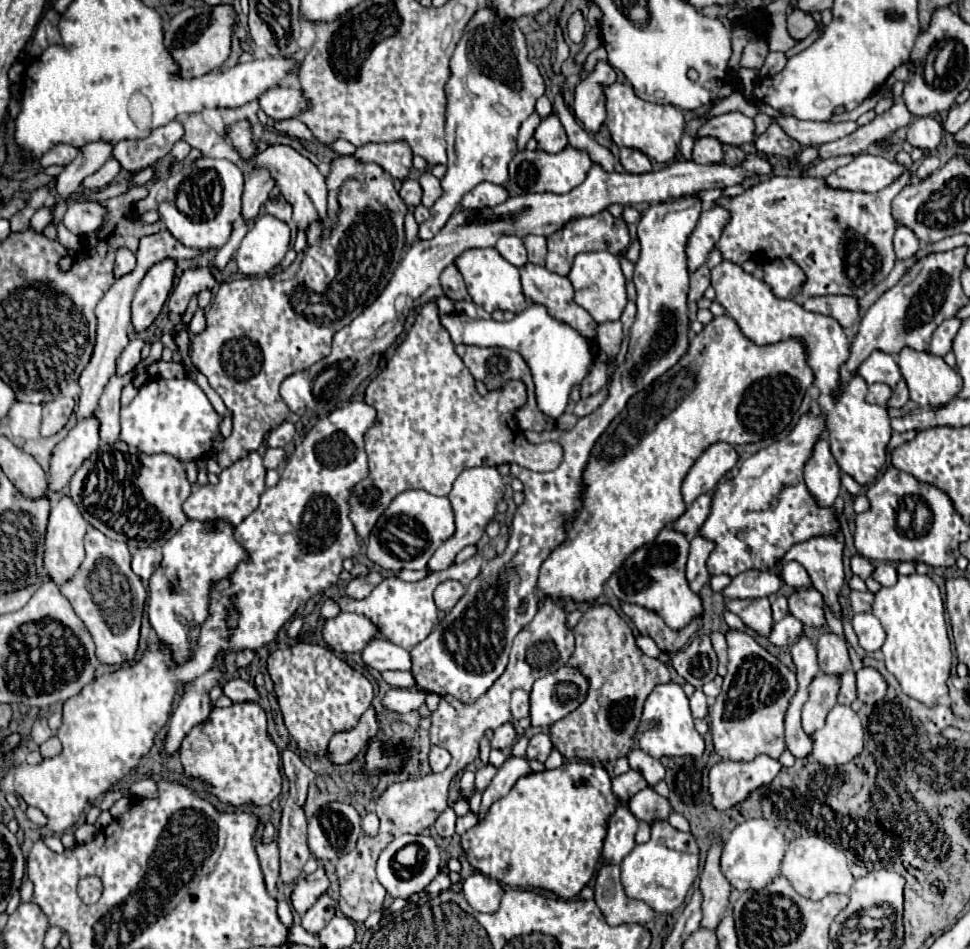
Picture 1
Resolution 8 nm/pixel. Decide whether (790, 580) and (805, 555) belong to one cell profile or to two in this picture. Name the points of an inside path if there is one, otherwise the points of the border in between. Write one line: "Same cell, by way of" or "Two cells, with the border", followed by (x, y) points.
Two cells, with the border (780, 575), (784, 565), (792, 561), (798, 562), (809, 573), (812, 587)

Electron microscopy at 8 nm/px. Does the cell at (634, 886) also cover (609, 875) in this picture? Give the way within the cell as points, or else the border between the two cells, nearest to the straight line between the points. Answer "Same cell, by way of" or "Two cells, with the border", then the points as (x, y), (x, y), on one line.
Two cells, with the border (620, 865), (620, 881), (623, 885), (624, 893), (629, 898), (640, 900), (645, 902), (645, 904), (648, 904), (654, 910), (655, 914)

